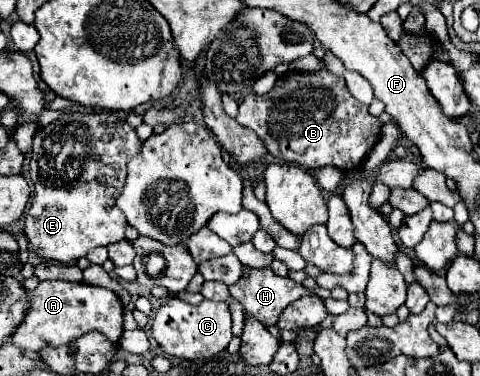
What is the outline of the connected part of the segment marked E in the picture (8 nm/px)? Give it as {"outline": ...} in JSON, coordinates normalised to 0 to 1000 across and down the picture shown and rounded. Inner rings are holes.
{"outline":[[[133,298],[117,324],[79,340],[71,356],[67,415],[63,415],[63,473],[71,484],[71,527],[50,574],[50,622],[58,633],[63,665],[75,670],[92,697],[108,702],[150,702],[175,686],[188,665],[204,654],[233,649],[258,633],[267,601],[263,574],[242,553],[238,532],[250,521],[263,489],[263,436],[283,404],[292,404],[296,378],[288,372],[279,340],[271,340],[238,298]]]}

